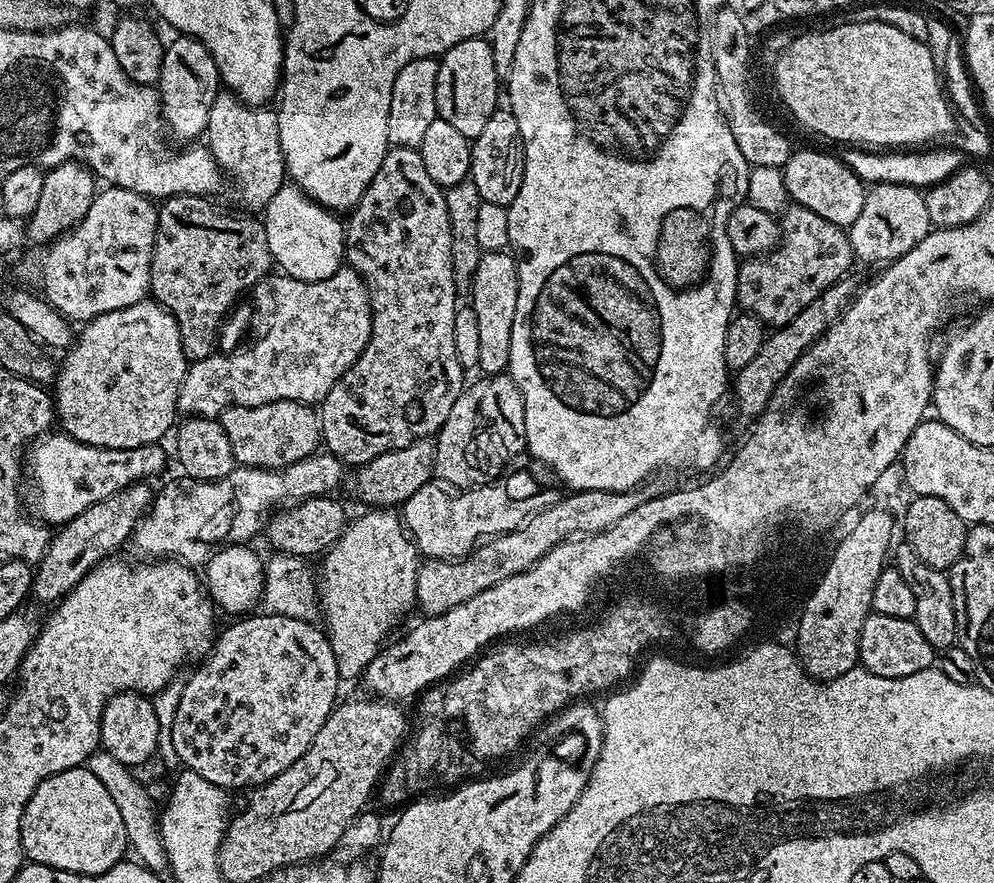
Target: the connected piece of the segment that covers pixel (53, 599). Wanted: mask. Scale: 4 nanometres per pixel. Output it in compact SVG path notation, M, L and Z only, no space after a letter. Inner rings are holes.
M148 482L131 484L126 490L114 494L110 498L102 498L102 502L94 502L82 514L78 514L68 524L59 529L60 532L51 537L46 554L40 563L35 565L32 577L33 597L37 596L44 604L55 605L64 599L69 592L86 578L86 574L95 564L109 559L120 547L131 541L136 525L144 519L154 499L153 485Z

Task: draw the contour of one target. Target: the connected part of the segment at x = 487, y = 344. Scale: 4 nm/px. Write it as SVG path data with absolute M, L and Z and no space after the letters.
M511 251L483 253L473 276L470 306L478 314L478 368L488 376L507 373L519 285L516 258Z

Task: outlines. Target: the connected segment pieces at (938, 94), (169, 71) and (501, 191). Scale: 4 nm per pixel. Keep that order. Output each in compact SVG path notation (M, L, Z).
M884 21L858 22L857 24L837 23L836 28L828 28L825 32L808 32L800 36L780 56L776 64L776 92L780 100L792 111L792 116L800 124L805 124L812 132L825 136L828 140L849 140L852 146L871 146L876 150L912 150L917 146L928 146L939 136L944 136L955 124L958 124L954 109L949 103L945 93L945 86L942 83L942 72L938 67L938 61L933 58L932 52L927 43L910 38L897 27L888 25Z
M183 34L175 38L172 45L165 47L158 81L162 120L167 131L169 128L178 139L184 140L180 142L196 142L208 131L210 106L214 106L214 98L222 90L220 75L210 50L206 50L202 42Z
M497 107L494 114L490 114L490 122L482 134L478 134L471 141L472 167L471 182L478 188L483 203L497 204L507 208L518 198L518 190L522 190L524 177L524 139L518 130L518 118L507 107Z

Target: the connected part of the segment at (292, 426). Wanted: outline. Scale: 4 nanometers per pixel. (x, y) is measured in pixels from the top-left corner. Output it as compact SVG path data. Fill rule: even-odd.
M275 400L262 406L238 406L220 413L222 430L230 438L230 450L234 450L237 465L246 468L286 468L296 462L302 462L307 456L315 456L322 444L320 435L320 417L315 407L299 404L293 400Z

